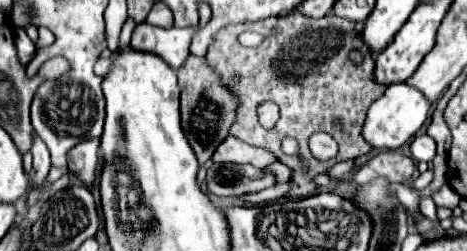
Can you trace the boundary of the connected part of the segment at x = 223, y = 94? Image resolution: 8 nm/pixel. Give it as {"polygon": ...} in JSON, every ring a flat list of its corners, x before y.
{"polygon":[[189,56,185,66,177,72,179,88,181,88,181,126,183,132,193,144,193,150,197,154,199,162,207,162,215,148,229,136,229,128,237,118,237,96,229,90,229,86,221,80,221,76,215,72,215,68,207,62,207,58]]}

